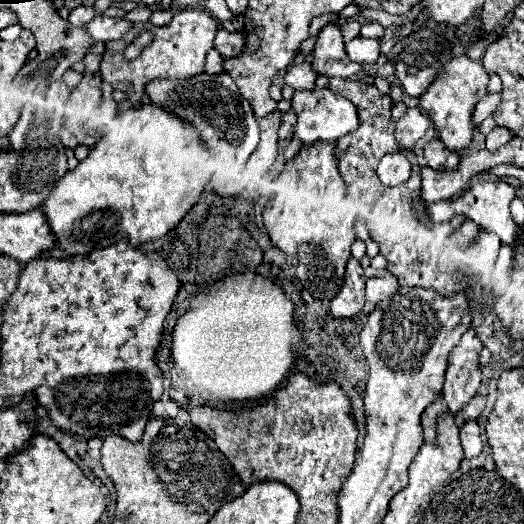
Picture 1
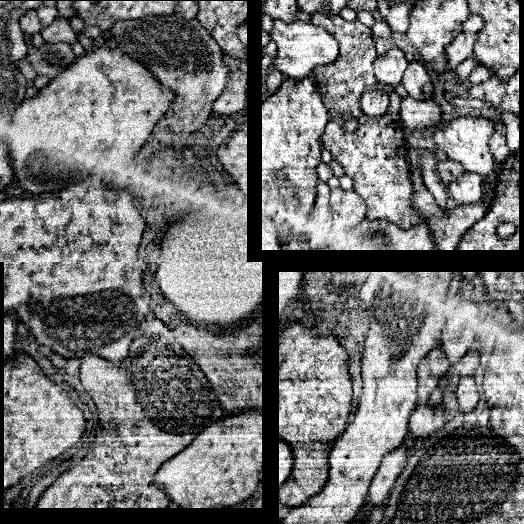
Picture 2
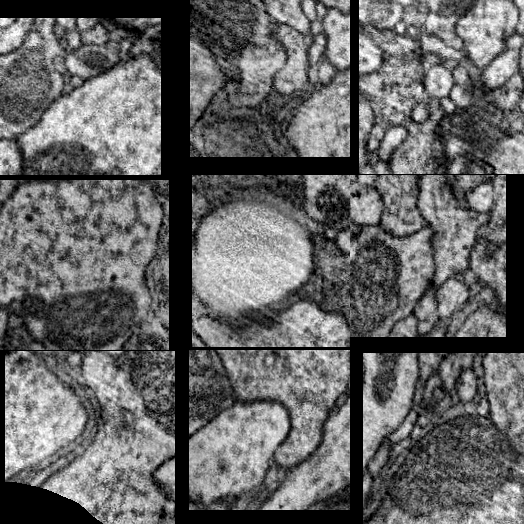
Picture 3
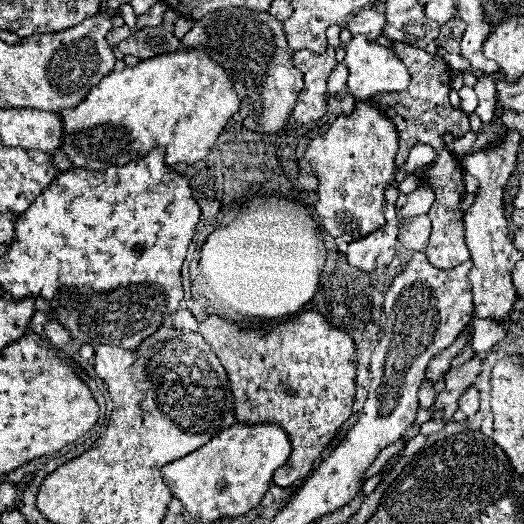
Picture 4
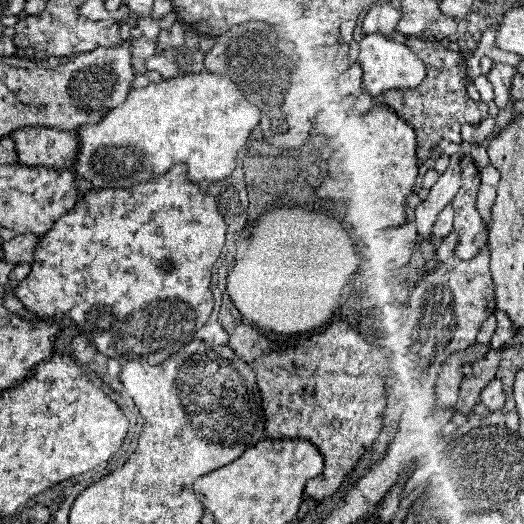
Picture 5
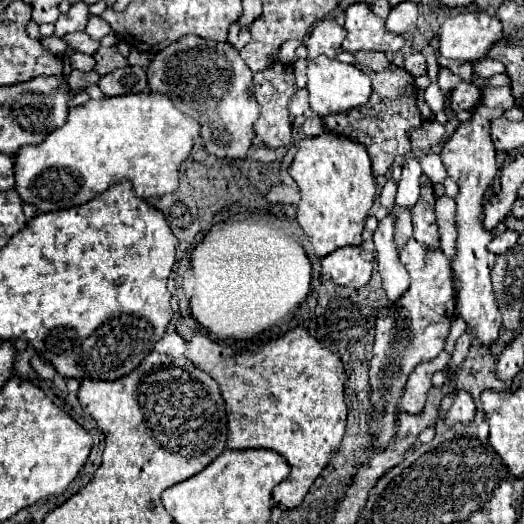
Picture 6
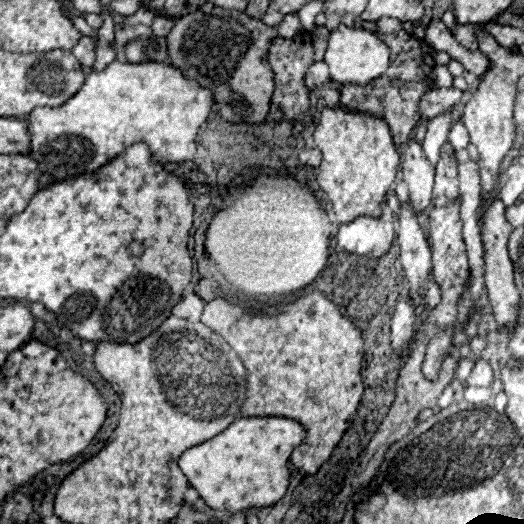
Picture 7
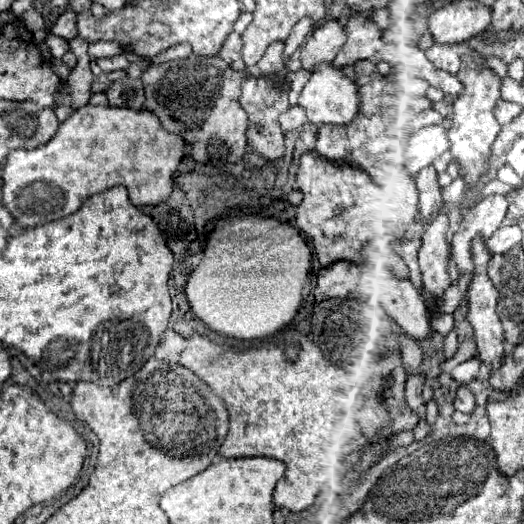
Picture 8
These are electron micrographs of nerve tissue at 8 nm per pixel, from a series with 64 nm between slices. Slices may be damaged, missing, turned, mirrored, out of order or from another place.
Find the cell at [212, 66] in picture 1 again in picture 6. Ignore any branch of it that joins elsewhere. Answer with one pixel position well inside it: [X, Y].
[240, 36]

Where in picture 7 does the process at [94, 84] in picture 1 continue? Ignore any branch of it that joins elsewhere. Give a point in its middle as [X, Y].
[123, 35]

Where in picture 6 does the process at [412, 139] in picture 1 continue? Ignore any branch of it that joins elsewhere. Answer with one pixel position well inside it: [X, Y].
[434, 98]

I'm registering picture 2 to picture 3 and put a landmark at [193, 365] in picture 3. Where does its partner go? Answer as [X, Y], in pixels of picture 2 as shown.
[178, 381]

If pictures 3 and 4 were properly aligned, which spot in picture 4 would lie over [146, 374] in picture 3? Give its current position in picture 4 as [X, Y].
[162, 372]

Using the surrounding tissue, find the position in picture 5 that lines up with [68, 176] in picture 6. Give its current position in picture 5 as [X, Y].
[120, 157]

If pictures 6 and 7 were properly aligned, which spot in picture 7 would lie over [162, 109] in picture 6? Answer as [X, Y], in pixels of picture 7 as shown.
[183, 74]

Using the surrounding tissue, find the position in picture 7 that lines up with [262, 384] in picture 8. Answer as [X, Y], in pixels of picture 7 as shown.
[281, 343]

